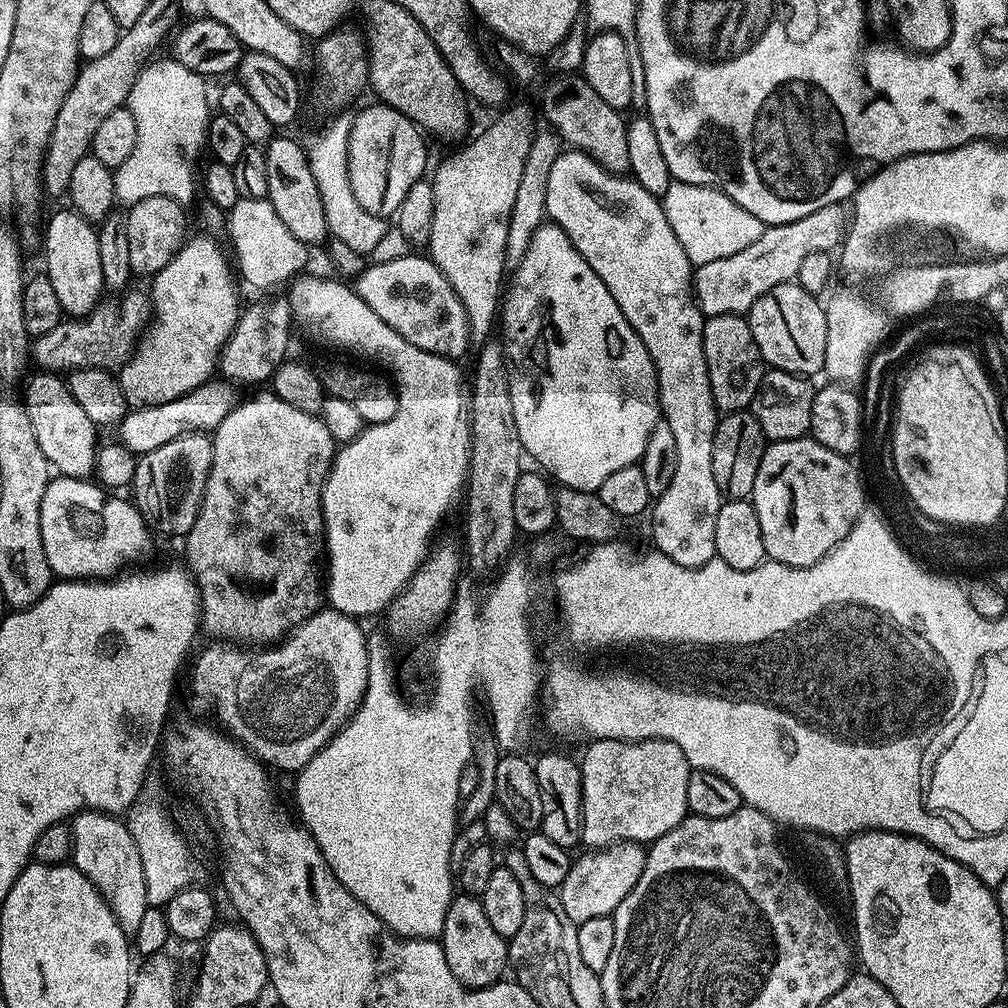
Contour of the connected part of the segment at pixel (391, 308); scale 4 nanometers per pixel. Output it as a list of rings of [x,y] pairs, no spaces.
[[[409,253],[374,266],[369,265],[356,280],[359,296],[395,332],[402,334],[419,349],[445,358],[464,355],[470,348],[470,341],[468,319],[461,300],[431,257]]]

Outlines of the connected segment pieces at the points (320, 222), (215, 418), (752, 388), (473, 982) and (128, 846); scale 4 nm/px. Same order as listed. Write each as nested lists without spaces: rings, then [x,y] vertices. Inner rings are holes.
[[[288,134],[273,135],[264,148],[266,174],[270,178],[267,199],[294,238],[307,246],[323,245],[330,233],[326,224],[326,210],[322,208],[322,194],[318,194],[318,182],[314,182],[314,174],[308,165],[308,152],[298,141],[284,135]]]
[[[213,378],[207,384],[198,386],[194,391],[188,392],[182,398],[174,402],[159,404],[156,408],[145,408],[139,414],[140,430],[136,431],[130,447],[136,454],[143,454],[170,442],[175,436],[181,436],[187,432],[215,433],[216,427],[233,412],[238,403],[236,392],[231,388],[232,384],[224,378]]]
[[[734,312],[707,317],[704,322],[704,349],[717,409],[724,414],[747,409],[766,371],[758,342],[754,342],[754,334],[750,334],[747,319]]]
[[[472,894],[453,895],[450,906],[446,910],[442,943],[446,954],[446,966],[458,978],[458,982],[465,988],[488,988],[497,983],[500,976],[509,967],[509,941],[490,926],[486,918],[486,910],[482,910],[482,902]]]
[[[77,812],[70,824],[74,839],[70,860],[98,890],[98,894],[102,894],[125,936],[132,938],[150,905],[146,898],[146,874],[142,870],[142,857],[138,855],[138,846],[134,846],[129,825],[120,820],[123,819],[119,815],[106,812]]]

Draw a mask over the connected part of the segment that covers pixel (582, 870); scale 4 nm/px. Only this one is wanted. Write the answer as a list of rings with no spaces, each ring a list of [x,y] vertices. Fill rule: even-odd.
[[[615,842],[607,846],[588,850],[585,856],[576,856],[572,862],[570,874],[566,874],[566,882],[562,882],[558,895],[562,902],[562,910],[576,924],[586,922],[586,918],[595,916],[611,916],[616,907],[634,890],[644,869],[646,848],[640,842]]]

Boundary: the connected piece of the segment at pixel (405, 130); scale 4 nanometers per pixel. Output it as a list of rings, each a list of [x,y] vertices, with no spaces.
[[[387,106],[379,107],[364,108],[357,116],[351,117],[352,129],[348,131],[348,173],[354,198],[358,198],[358,206],[362,206],[362,210],[375,216],[392,218],[395,217],[402,198],[406,198],[406,190],[410,190],[410,186],[414,186],[414,182],[418,182],[425,175],[424,167],[428,164],[428,152],[424,149],[425,137],[421,129],[398,110]]]

